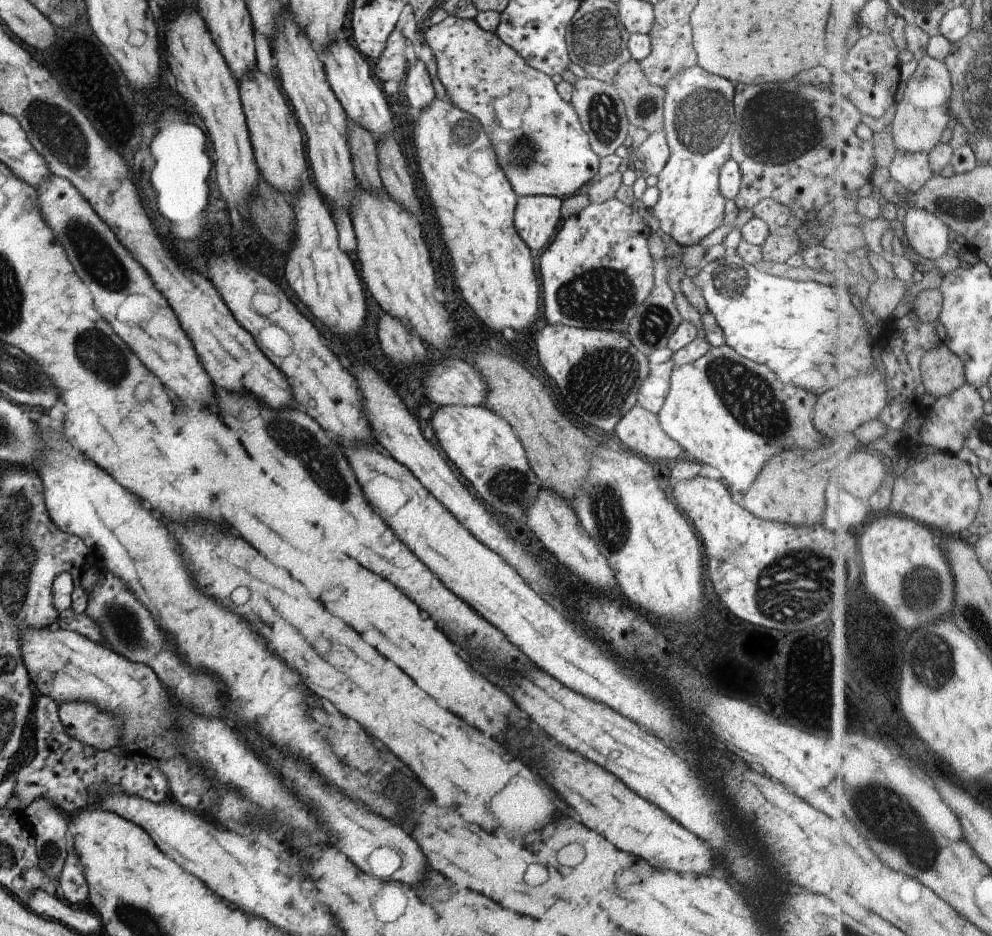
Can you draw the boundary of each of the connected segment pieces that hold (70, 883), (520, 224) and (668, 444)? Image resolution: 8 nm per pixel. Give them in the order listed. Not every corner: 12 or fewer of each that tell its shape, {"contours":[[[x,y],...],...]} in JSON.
{"contours":[[[75,850],[58,878],[59,896],[69,904],[89,898]],[[560,197],[518,199],[514,224],[536,266],[561,224]],[[634,405],[613,431],[634,454],[678,460],[657,415]]]}

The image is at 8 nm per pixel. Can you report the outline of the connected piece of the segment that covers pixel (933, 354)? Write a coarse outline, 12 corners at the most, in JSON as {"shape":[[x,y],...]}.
{"shape":[[947,344],[924,355],[927,392],[949,397],[969,384],[966,361]]}

